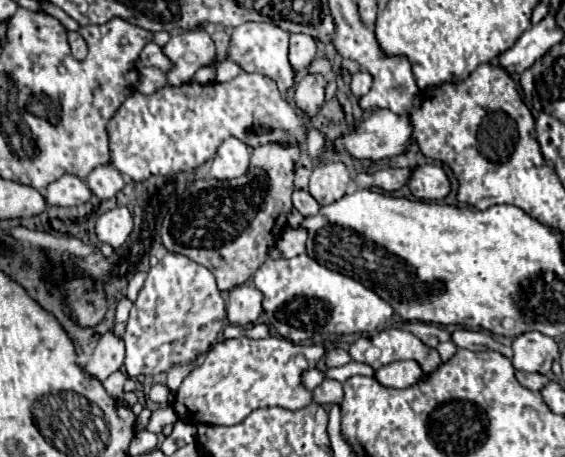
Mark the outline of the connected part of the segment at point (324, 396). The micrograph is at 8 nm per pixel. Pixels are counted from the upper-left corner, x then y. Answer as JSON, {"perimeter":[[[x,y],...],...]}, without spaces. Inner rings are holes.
{"perimeter":[[[324,380],[312,390],[312,398],[316,404],[340,404],[344,398],[343,384],[338,380]]]}

